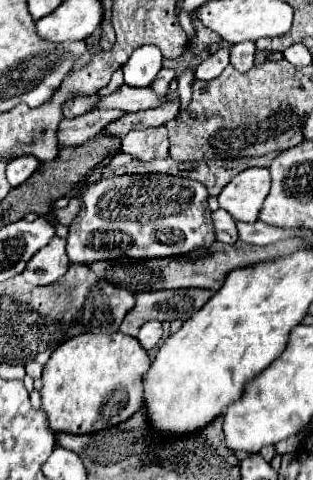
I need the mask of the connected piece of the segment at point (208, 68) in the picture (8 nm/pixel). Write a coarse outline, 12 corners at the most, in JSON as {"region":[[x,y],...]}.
{"region":[[218,49],[196,67],[196,79],[212,81],[230,65],[228,49]]}

